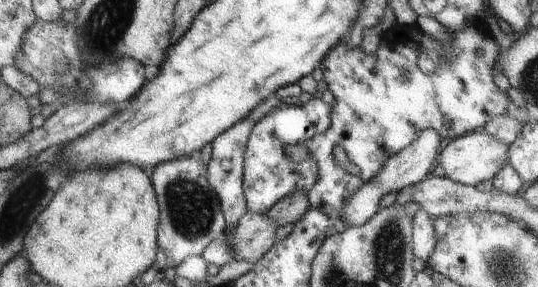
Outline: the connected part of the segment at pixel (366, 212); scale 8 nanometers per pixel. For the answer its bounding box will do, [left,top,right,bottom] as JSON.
[338,129,442,227]

